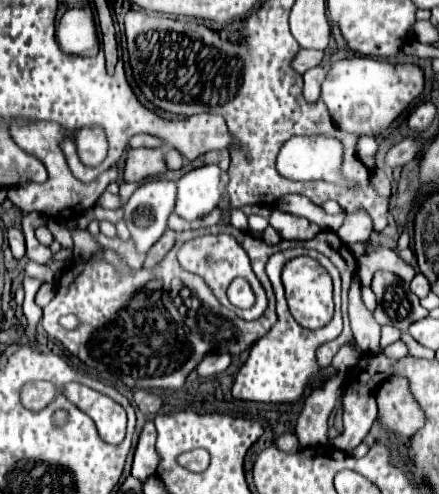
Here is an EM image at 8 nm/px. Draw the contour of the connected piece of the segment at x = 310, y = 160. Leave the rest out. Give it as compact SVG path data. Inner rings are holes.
M292 137L288 139L276 159L278 173L288 181L332 181L340 185L348 185L348 181L340 175L342 165L342 145L332 137Z

